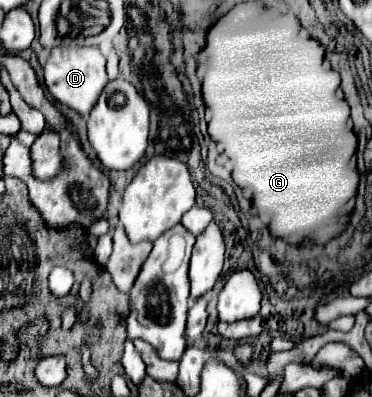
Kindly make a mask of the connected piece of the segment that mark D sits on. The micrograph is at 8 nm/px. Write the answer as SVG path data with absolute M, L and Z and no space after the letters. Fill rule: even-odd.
M68 46L54 48L44 62L44 84L48 92L68 108L74 108L78 114L88 116L94 100L98 100L102 88L106 86L106 60L96 46Z

